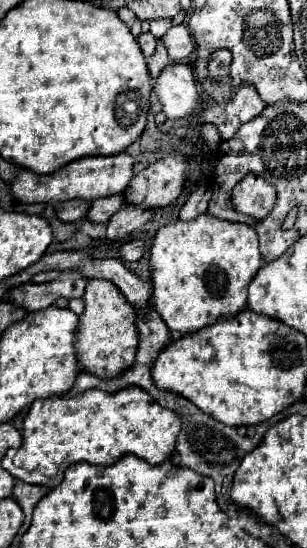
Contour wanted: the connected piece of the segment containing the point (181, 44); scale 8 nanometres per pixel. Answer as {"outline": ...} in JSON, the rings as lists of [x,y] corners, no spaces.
{"outline":[[[186,25],[170,27],[166,31],[166,35],[162,37],[162,43],[168,49],[170,59],[176,59],[176,61],[186,61],[186,57],[194,49],[194,41],[192,41],[192,35]]]}

